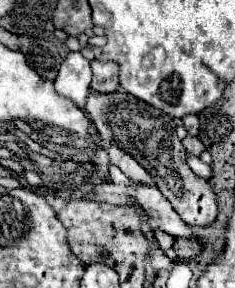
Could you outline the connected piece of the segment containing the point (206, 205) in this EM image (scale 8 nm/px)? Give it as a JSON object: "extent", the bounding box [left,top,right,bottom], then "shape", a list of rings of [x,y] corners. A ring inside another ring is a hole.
{"extent":[86,89,218,227],"shape":[[[122,89],[114,93],[90,91],[86,99],[86,111],[92,117],[102,141],[130,153],[152,175],[156,187],[188,225],[204,227],[216,219],[218,207],[212,183],[196,177],[192,169],[188,169],[186,149],[176,137],[176,123],[172,117]]]}

